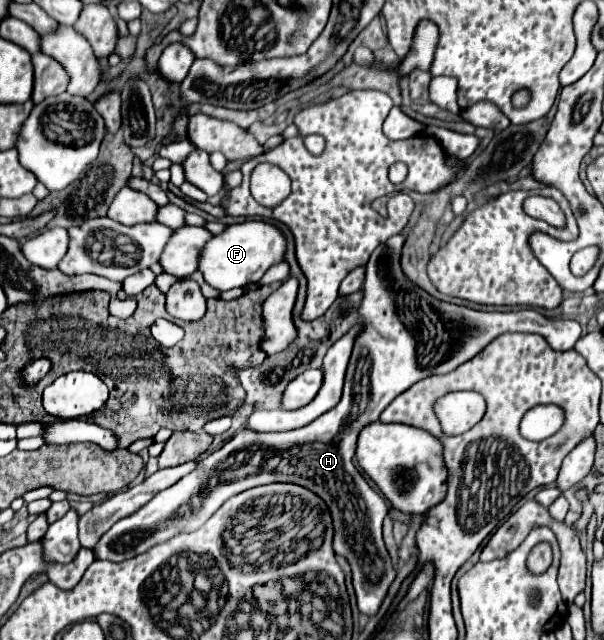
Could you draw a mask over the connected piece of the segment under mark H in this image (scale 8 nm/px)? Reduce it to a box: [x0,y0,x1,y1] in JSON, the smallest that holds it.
[94,237,582,617]

